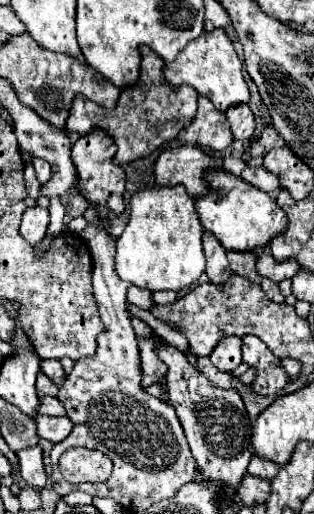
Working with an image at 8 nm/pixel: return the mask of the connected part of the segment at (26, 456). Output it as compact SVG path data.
M41 446L25 448L25 450L17 452L17 456L19 456L19 466L21 466L23 480L33 488L43 488L45 482L47 482L47 476L45 476L45 466L43 466Z

